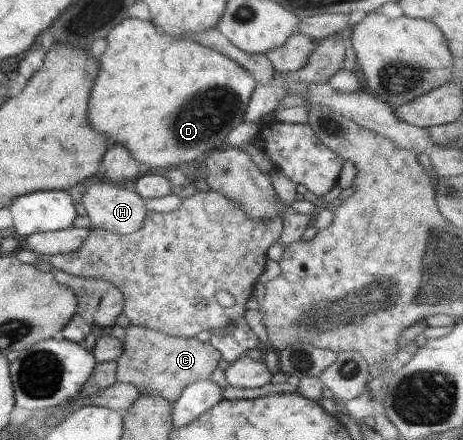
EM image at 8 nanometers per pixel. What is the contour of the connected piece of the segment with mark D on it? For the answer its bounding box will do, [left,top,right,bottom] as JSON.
[89,17,257,170]

